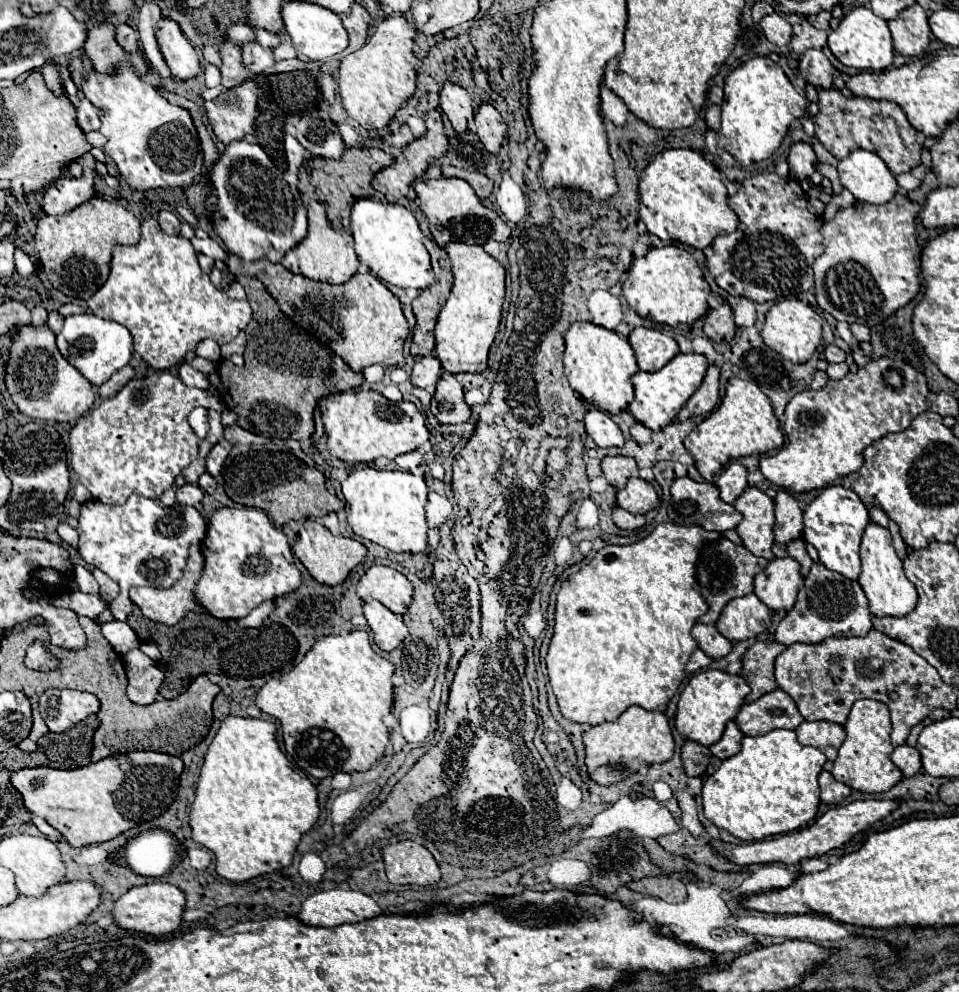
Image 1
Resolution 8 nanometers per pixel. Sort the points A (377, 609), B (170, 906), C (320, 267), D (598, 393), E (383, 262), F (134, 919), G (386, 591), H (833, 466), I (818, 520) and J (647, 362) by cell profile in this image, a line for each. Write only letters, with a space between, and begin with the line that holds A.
A
B F
C
D
E
G
H
I
J

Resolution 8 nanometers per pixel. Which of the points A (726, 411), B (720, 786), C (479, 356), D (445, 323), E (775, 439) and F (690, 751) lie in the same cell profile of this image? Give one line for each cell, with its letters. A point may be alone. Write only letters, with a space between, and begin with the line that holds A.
A E
B
C D
F

